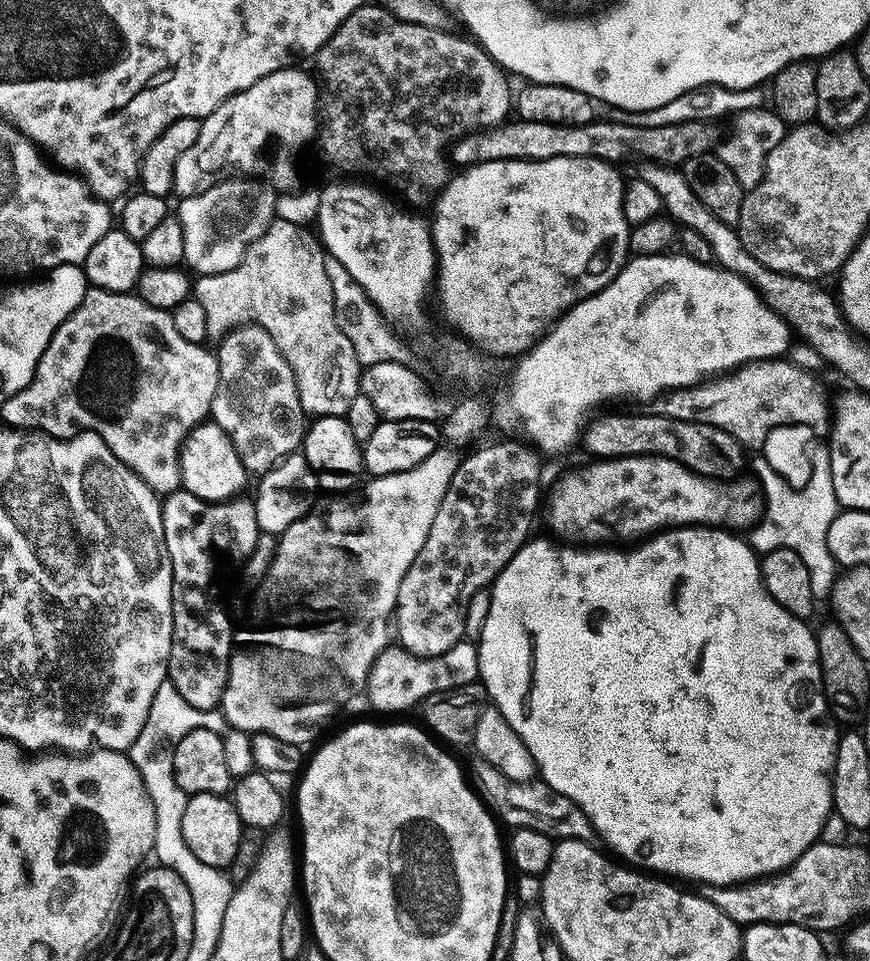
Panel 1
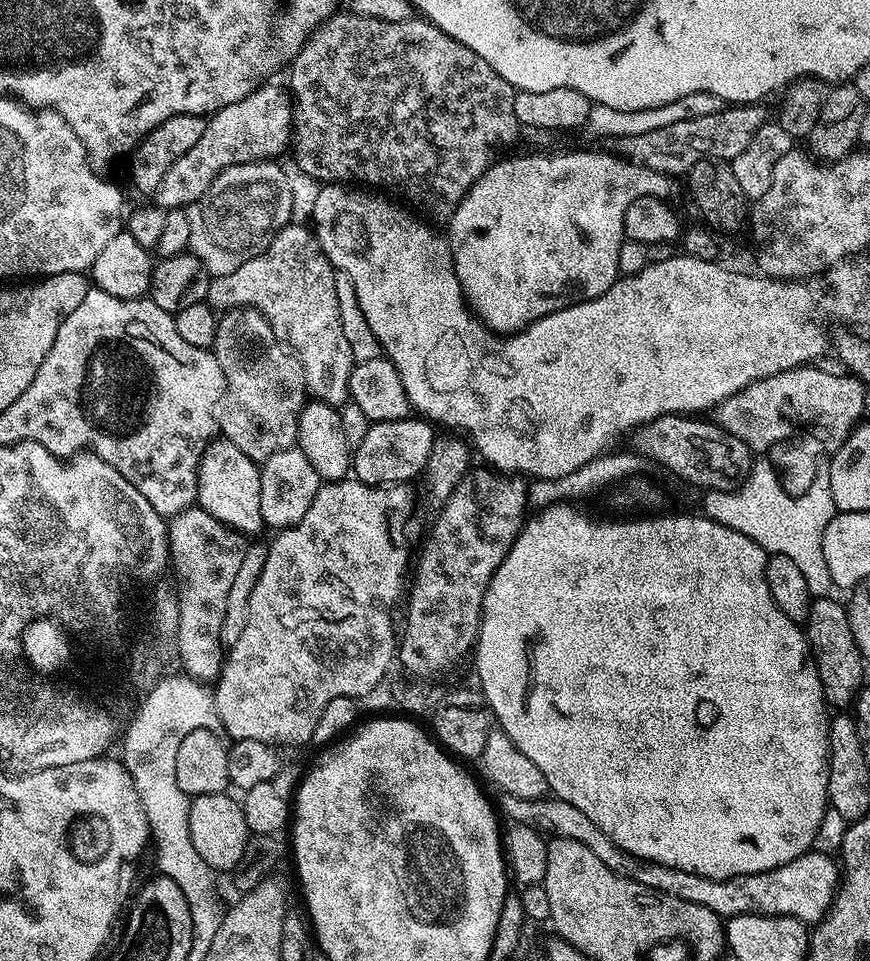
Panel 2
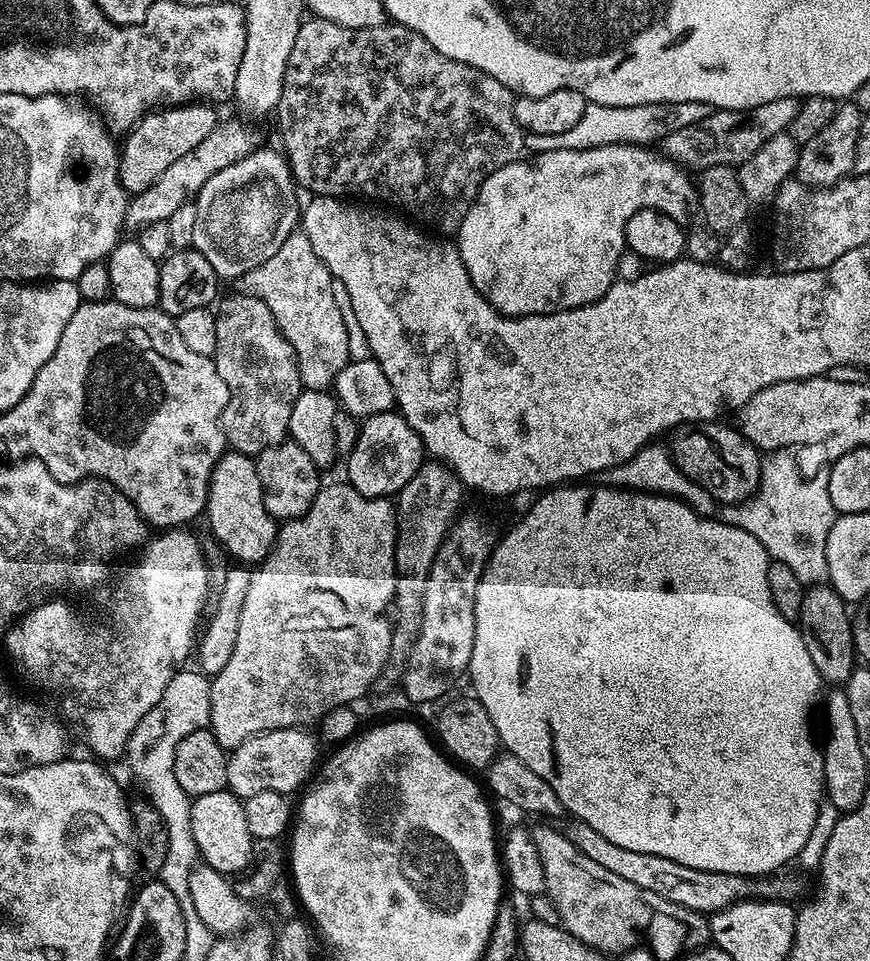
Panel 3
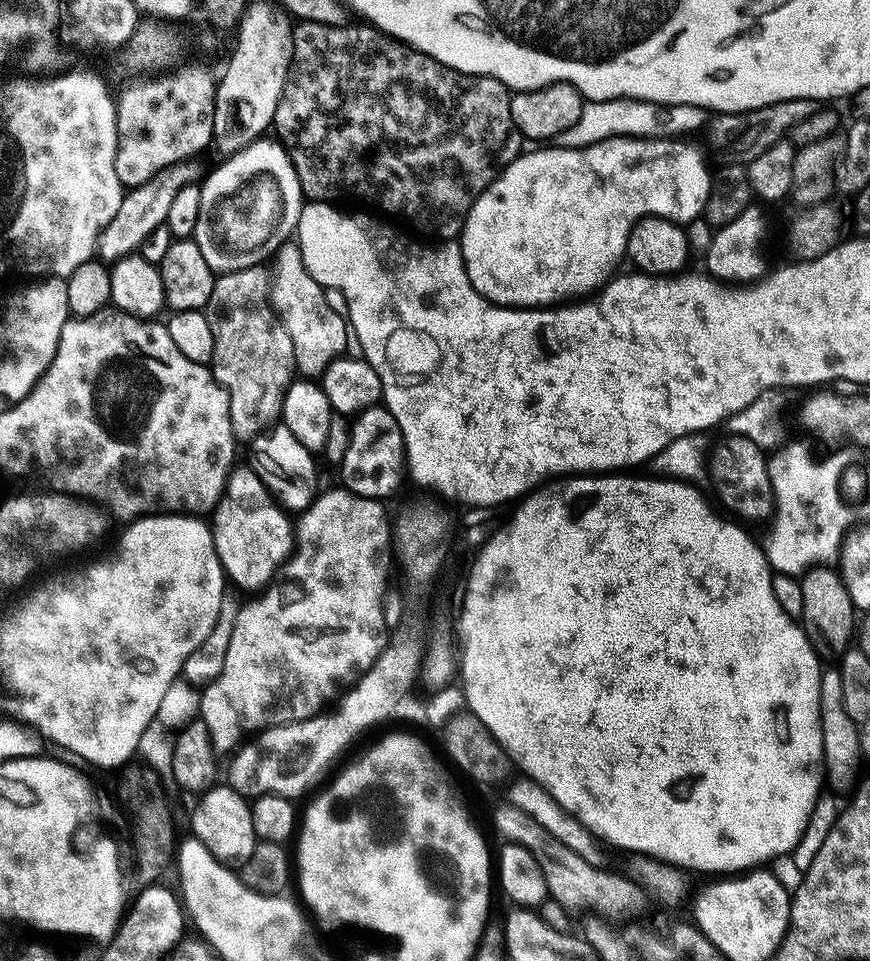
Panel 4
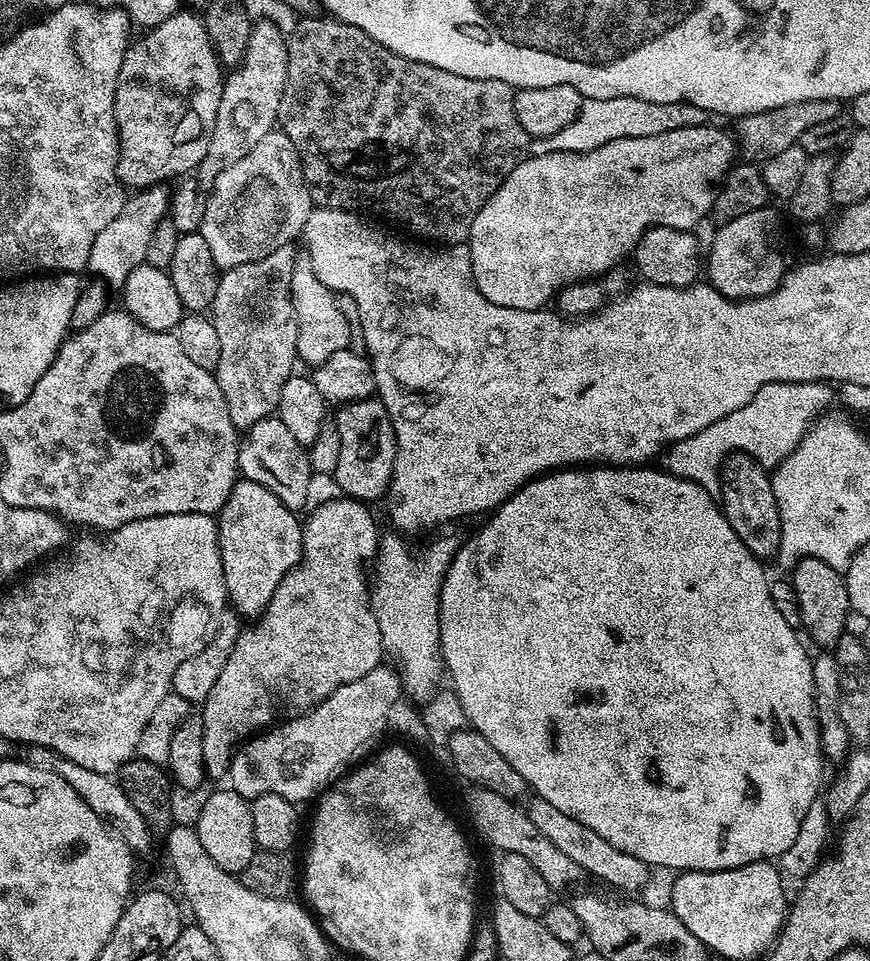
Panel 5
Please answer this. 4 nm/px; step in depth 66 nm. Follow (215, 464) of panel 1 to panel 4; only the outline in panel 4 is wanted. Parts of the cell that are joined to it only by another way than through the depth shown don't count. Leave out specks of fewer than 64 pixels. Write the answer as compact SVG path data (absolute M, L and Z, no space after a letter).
M233 467L224 482L224 492L210 513L214 550L231 583L233 580L240 588L260 590L272 582L294 547L294 524L288 519L289 513L273 500L255 468Z

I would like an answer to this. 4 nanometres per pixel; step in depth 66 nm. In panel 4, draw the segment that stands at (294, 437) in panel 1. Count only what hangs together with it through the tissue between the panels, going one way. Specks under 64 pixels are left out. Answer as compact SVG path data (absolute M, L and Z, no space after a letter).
M257 266L217 275L214 294L210 294L206 315L210 326L214 328L214 354L210 367L216 381L228 390L232 432L236 435L237 441L251 442L257 436L264 435L281 419L284 395L297 375L294 342L290 342L286 326L276 315L276 309L272 307L269 269Z

